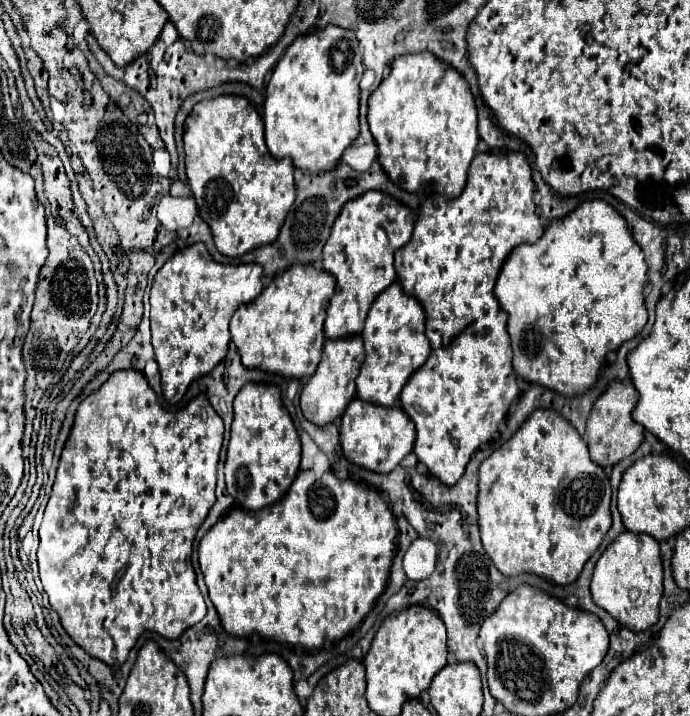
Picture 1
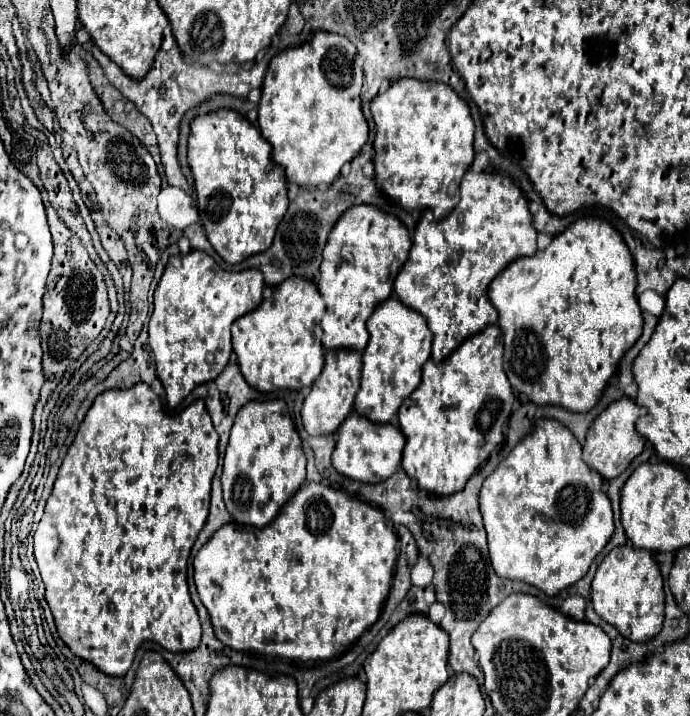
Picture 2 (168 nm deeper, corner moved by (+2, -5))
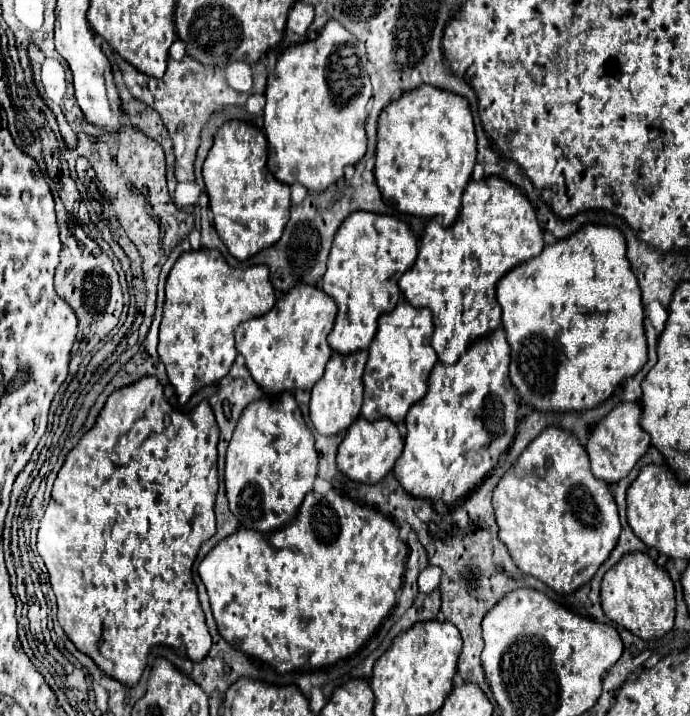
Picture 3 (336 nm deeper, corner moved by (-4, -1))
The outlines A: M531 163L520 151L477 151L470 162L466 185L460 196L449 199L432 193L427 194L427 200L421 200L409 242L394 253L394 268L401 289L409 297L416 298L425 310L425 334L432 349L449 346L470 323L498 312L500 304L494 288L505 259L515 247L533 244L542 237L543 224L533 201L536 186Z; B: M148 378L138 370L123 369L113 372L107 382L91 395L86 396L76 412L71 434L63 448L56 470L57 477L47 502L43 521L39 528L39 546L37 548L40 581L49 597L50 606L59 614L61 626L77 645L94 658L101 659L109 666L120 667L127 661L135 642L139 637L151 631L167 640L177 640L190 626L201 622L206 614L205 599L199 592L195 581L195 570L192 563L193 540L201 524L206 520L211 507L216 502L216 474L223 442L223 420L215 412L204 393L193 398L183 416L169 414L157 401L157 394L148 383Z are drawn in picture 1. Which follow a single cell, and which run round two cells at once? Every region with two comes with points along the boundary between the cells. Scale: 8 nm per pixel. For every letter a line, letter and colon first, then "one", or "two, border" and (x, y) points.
A: one
B: one

